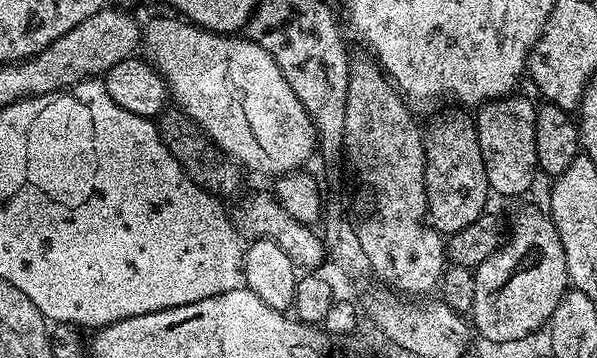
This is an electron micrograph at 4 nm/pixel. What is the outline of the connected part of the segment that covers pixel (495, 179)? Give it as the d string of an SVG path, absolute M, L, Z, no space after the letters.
M509 95L486 101L475 110L478 147L482 151L482 163L486 167L489 190L500 197L520 197L538 177L534 123L537 106L524 97Z

